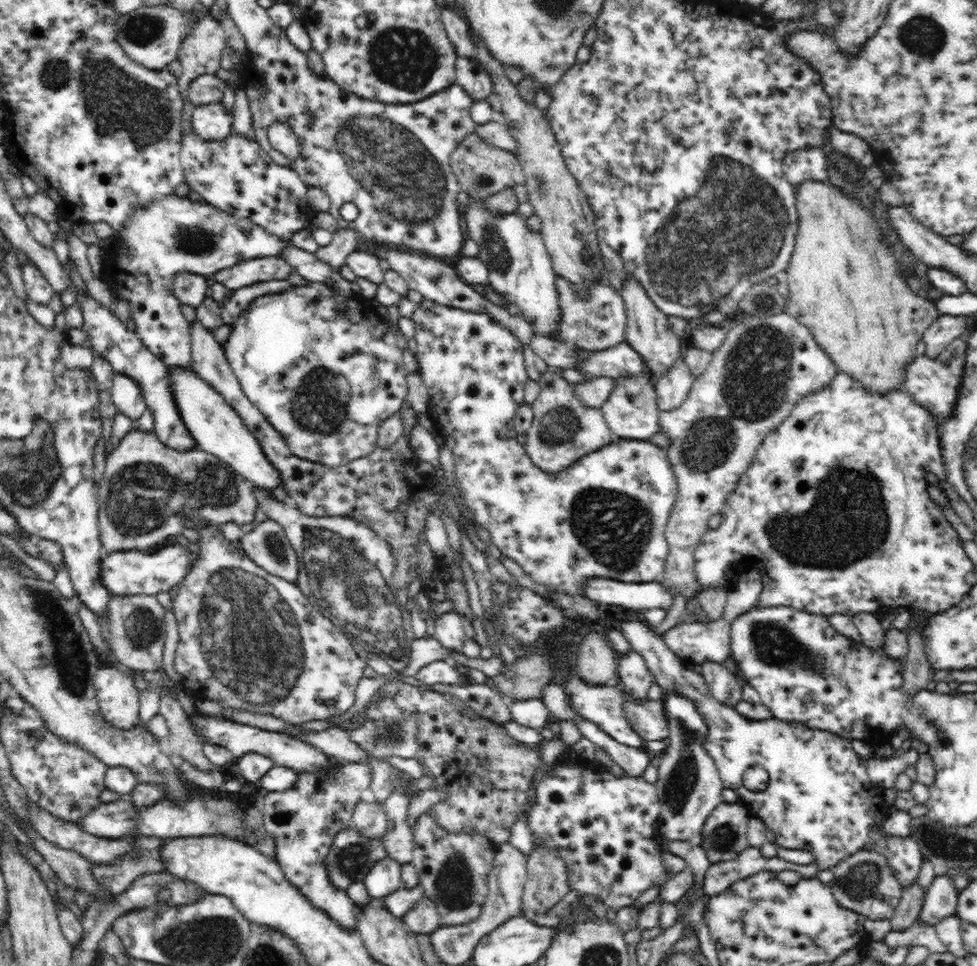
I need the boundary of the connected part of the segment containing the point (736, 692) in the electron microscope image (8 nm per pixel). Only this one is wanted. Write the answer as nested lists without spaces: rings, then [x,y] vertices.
[[[704,661],[698,664],[697,669],[703,675],[712,696],[720,703],[735,708],[735,704],[742,701],[743,685],[722,663]]]

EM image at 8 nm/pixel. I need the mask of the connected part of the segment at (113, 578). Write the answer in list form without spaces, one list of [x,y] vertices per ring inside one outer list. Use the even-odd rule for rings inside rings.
[[[175,542],[149,552],[125,550],[103,553],[99,564],[100,582],[117,596],[156,596],[180,584],[194,566],[196,558],[186,547]]]

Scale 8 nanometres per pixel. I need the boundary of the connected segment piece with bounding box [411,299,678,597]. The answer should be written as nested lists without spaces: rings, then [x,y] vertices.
[[[424,299],[420,304],[417,304],[411,320],[414,321],[416,326],[416,334],[414,334],[413,339],[418,343],[418,350],[416,350],[418,373],[427,387],[430,397],[428,402],[429,416],[454,454],[456,476],[469,511],[474,514],[475,522],[489,532],[489,536],[501,550],[501,554],[516,561],[534,582],[542,584],[547,590],[556,590],[556,592],[562,592],[562,594],[570,594],[572,597],[576,597],[578,594],[582,595],[582,584],[586,580],[592,580],[592,578],[614,579],[627,583],[660,581],[664,574],[666,559],[669,556],[669,544],[666,540],[665,528],[678,492],[676,475],[665,449],[654,445],[651,441],[623,439],[616,444],[611,442],[596,449],[596,452],[590,452],[588,456],[580,458],[578,462],[568,466],[566,470],[562,470],[558,474],[543,472],[531,462],[529,455],[525,452],[525,445],[520,444],[520,434],[517,434],[513,425],[516,411],[525,404],[525,386],[529,380],[523,356],[524,347],[520,340],[500,322],[491,318],[488,313],[452,308],[428,299]]]

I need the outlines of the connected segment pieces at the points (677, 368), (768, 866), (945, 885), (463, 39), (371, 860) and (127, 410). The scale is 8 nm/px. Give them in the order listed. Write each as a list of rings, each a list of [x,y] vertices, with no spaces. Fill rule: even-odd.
[[[683,363],[674,365],[662,374],[655,387],[658,410],[669,411],[684,404],[694,382],[694,376]]]
[[[749,847],[742,850],[733,860],[711,864],[704,876],[703,892],[707,896],[724,892],[734,882],[748,878],[761,871],[771,871],[776,874],[784,871],[796,871],[802,878],[815,878],[819,872],[816,864],[792,864],[776,855],[766,858],[760,853],[760,848]]]
[[[936,876],[927,887],[925,900],[920,913],[920,921],[934,926],[943,918],[954,916],[957,912],[958,891],[950,876]]]
[[[446,4],[441,7],[440,21],[458,56],[474,58],[477,54],[477,45],[471,38],[466,20]]]
[[[356,828],[340,832],[327,856],[330,881],[336,889],[348,889],[353,882],[363,882],[372,866],[386,857],[383,838],[367,838]]]
[[[115,373],[111,398],[118,412],[128,415],[130,419],[138,420],[147,409],[141,387],[124,373]]]

